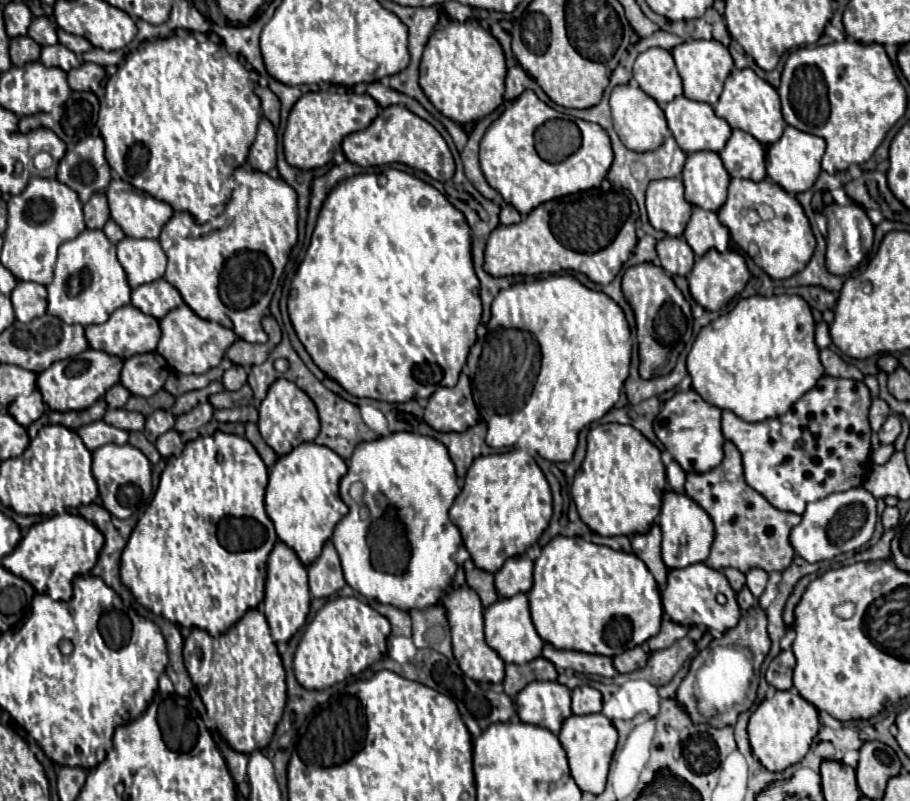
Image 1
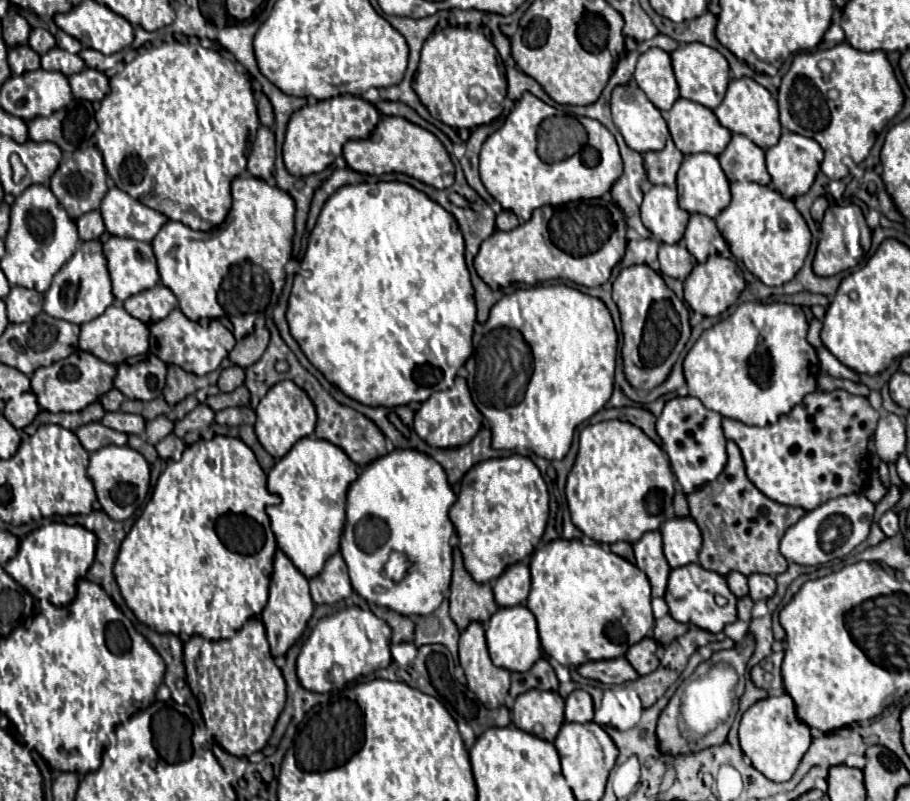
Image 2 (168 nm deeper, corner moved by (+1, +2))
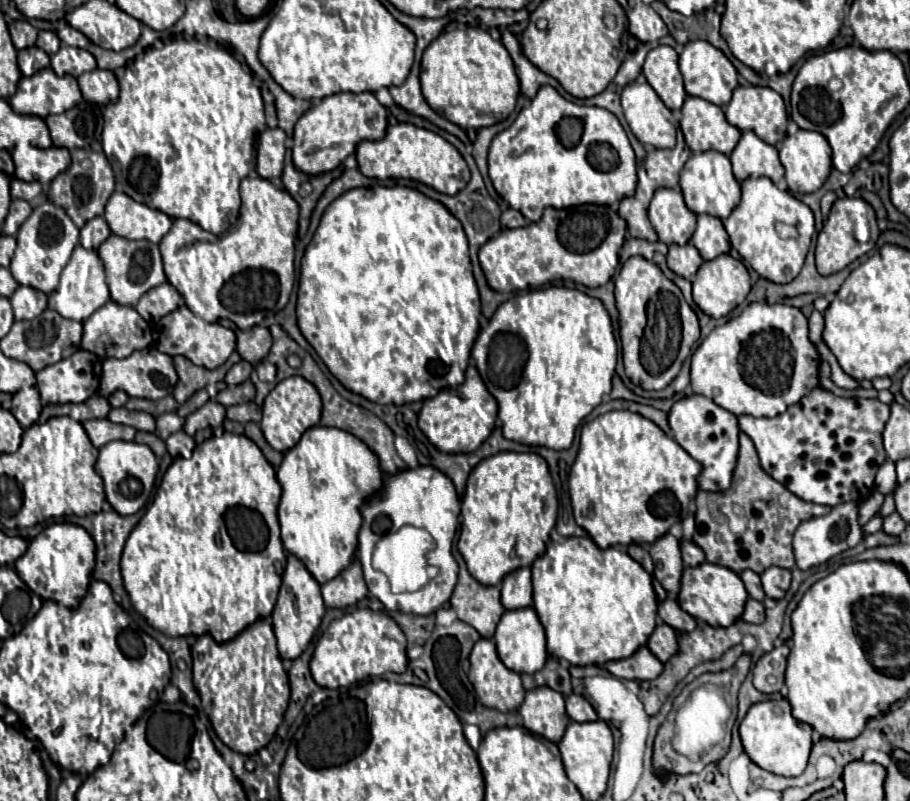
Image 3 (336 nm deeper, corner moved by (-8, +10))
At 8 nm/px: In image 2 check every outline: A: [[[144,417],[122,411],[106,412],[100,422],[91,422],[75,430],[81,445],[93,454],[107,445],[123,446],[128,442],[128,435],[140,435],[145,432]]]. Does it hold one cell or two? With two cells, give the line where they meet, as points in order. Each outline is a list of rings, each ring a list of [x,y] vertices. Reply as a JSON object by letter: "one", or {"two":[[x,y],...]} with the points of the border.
{"A":{"two":[[100,422],[114,428],[127,435]]}}

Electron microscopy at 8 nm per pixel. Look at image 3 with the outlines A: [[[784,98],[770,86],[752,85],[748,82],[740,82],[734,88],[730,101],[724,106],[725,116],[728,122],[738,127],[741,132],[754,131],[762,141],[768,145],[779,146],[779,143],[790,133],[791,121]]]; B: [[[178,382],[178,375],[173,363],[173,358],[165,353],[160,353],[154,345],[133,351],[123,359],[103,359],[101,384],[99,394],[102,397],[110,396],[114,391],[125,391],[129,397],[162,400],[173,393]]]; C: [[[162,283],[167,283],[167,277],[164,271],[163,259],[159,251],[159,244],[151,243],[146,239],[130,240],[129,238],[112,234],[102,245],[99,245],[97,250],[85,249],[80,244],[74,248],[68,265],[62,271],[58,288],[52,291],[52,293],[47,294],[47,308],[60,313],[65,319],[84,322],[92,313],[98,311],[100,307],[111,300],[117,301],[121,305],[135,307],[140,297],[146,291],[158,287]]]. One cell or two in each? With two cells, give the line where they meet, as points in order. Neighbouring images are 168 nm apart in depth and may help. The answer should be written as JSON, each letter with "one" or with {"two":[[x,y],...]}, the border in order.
{"A":"one","B":"one","C":{"two":[[97,249],[97,254],[103,263],[105,283],[109,289],[111,299]]}}

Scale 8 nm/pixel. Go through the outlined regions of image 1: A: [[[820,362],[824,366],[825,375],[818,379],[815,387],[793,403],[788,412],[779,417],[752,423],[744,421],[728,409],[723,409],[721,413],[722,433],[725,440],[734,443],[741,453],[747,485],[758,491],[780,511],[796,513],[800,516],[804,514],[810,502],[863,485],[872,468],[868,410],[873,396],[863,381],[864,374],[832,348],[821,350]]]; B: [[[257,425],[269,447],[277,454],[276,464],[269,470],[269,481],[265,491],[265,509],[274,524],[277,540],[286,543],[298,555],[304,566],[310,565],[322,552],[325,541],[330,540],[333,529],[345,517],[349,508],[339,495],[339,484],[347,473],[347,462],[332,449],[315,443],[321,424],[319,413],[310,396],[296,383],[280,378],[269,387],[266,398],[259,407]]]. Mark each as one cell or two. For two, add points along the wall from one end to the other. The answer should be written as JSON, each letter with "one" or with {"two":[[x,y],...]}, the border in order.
{"A":{"two":[[825,374],[844,377],[862,380]]},"B":{"two":[[314,442],[302,441],[293,449],[277,456]]}}

